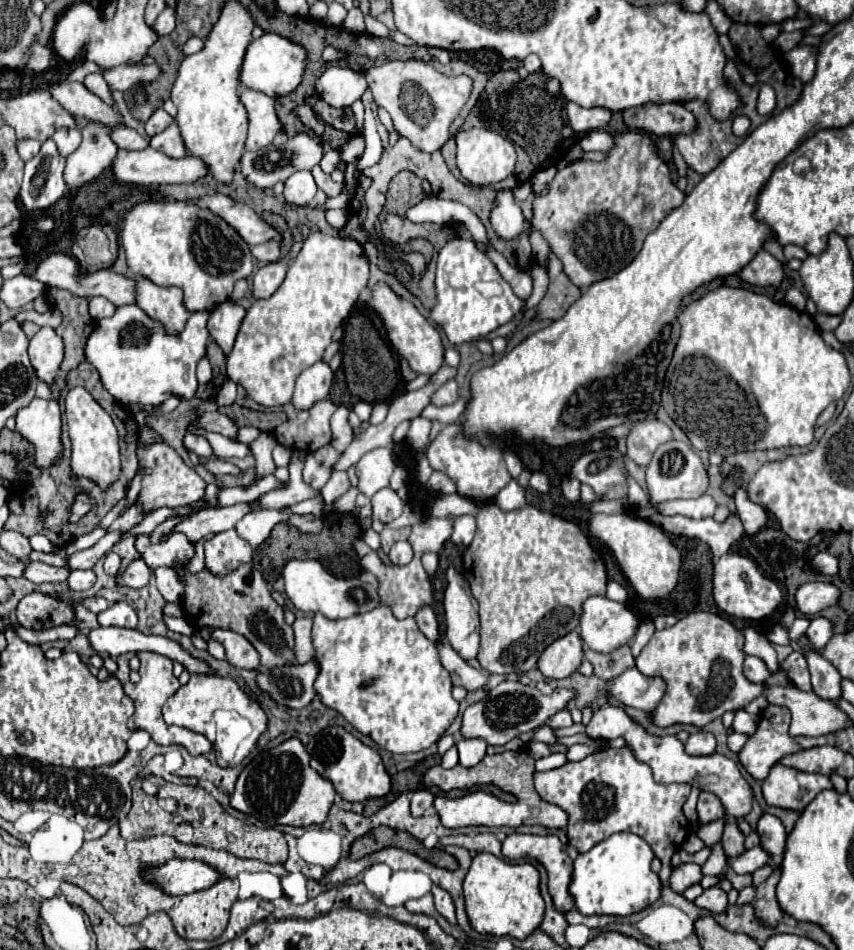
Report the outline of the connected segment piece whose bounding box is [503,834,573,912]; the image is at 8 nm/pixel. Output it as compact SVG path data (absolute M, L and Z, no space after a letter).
M509 834L503 842L503 856L509 860L533 858L541 862L549 876L549 894L555 908L559 912L573 908L573 896L567 890L573 878L573 860L557 836Z

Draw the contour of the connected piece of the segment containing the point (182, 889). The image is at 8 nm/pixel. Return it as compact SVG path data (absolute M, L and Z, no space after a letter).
M173 858L159 866L147 864L141 870L141 878L145 882L155 884L161 892L169 896L181 896L181 894L191 894L197 890L211 888L223 878L223 874L201 860Z

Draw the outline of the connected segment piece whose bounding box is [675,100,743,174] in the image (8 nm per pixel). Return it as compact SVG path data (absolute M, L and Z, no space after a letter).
M691 100L691 102L687 102L685 104L685 108L689 110L689 112L693 112L693 116L697 118L697 130L693 132L693 134L687 134L687 136L677 136L675 138L675 146L679 148L679 152L681 152L681 156L683 156L683 160L687 162L687 166L691 168L691 170L695 170L697 174L707 174L707 172L711 172L725 156L729 156L729 152L733 152L733 148L737 148L741 142L743 142L743 138L737 138L737 136L733 136L733 132L731 132L731 120L715 120L711 114L709 114L709 106L707 106L707 102L703 102L703 100Z

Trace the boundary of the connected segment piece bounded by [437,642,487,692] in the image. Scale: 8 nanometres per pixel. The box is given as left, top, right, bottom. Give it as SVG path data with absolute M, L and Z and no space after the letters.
M437 642L437 650L439 650L439 656L441 656L441 664L449 670L455 686L463 686L469 692L475 692L475 690L485 686L487 674L469 666L447 642Z

